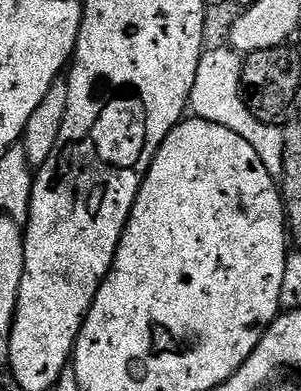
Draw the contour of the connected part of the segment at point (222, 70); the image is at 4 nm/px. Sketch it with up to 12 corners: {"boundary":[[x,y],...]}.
{"boundary":[[230,47],[201,55],[189,109],[229,127],[279,178],[282,128],[243,100],[243,57]]}

